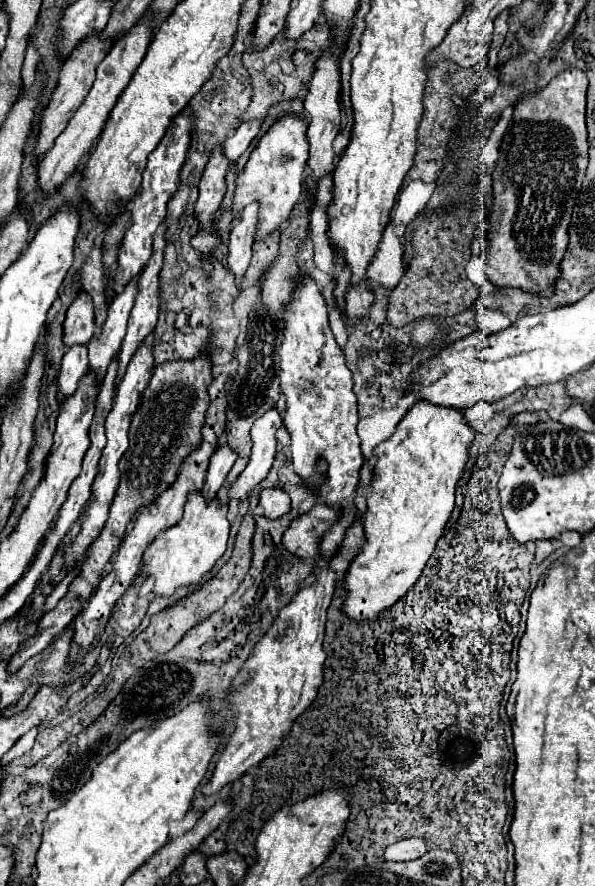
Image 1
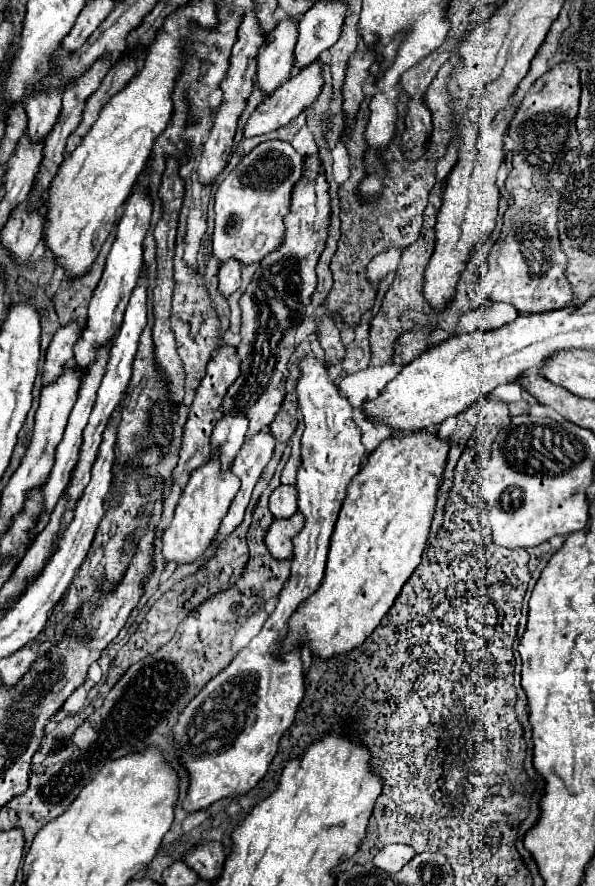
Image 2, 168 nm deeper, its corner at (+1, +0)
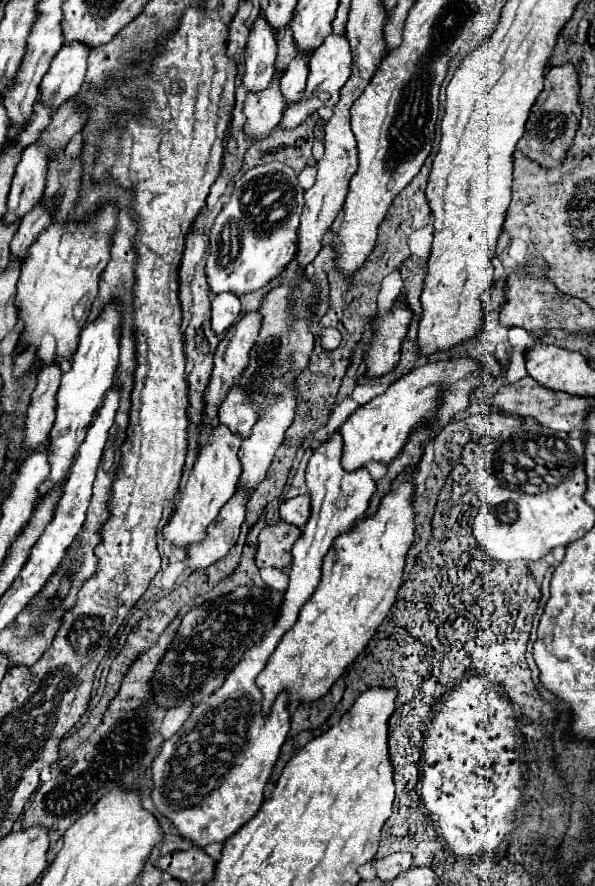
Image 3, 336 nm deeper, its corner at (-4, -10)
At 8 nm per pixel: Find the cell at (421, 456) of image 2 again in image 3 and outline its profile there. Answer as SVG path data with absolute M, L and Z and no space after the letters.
M411 469L405 473L403 483L395 483L391 491L379 501L379 507L373 517L361 519L347 533L339 535L331 549L327 551L321 567L319 587L313 591L311 599L299 609L295 625L281 637L277 649L267 659L267 665L257 675L257 687L263 693L261 709L263 715L271 713L271 705L279 693L287 693L287 701L311 703L323 697L331 685L343 675L343 671L357 659L357 655L365 649L381 621L387 617L397 591L403 583L403 563L405 555L415 537L413 523L413 475Z

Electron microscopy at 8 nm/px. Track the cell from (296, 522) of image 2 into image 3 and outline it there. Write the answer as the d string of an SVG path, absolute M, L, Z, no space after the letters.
M285 521L267 525L267 529L263 529L263 533L259 533L255 565L259 569L291 567L291 547L299 537L301 537L301 529L297 525L289 525Z

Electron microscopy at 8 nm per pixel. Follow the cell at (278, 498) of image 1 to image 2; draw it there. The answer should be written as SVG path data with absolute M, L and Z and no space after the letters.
M280 485L270 495L270 511L276 519L286 519L296 513L296 487L294 485Z

